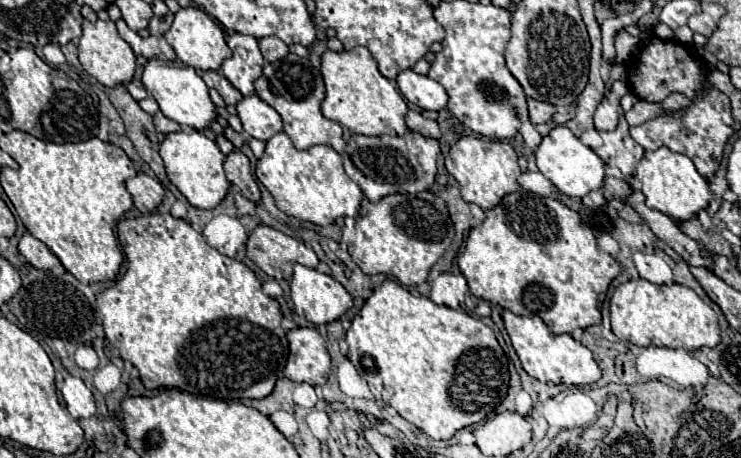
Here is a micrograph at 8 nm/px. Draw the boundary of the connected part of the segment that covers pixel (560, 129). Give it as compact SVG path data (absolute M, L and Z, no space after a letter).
M553 126L547 136L543 136L541 144L535 150L535 164L537 168L567 196L577 196L583 198L591 190L599 190L603 186L603 160L589 148L585 146L567 126Z

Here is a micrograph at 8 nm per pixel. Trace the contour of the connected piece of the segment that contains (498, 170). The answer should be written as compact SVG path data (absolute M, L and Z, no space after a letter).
M463 136L451 146L445 158L445 168L461 184L463 200L477 204L483 210L497 206L503 196L517 192L521 188L517 180L521 174L521 168L517 164L517 154L513 146L505 140L485 140L481 136Z

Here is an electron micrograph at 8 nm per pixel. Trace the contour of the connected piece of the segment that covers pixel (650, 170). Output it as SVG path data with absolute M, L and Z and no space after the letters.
M665 146L645 152L635 170L635 180L641 184L641 190L647 198L647 206L665 212L675 222L693 218L699 210L705 210L709 200L713 198L707 180L697 172L691 158L687 158L685 154L675 154Z

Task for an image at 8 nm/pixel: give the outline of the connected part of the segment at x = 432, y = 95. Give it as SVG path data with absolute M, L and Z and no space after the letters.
M411 68L401 70L397 74L395 82L397 82L397 88L401 90L401 94L423 110L441 110L447 104L445 88L439 82L431 80L429 76L417 74Z

